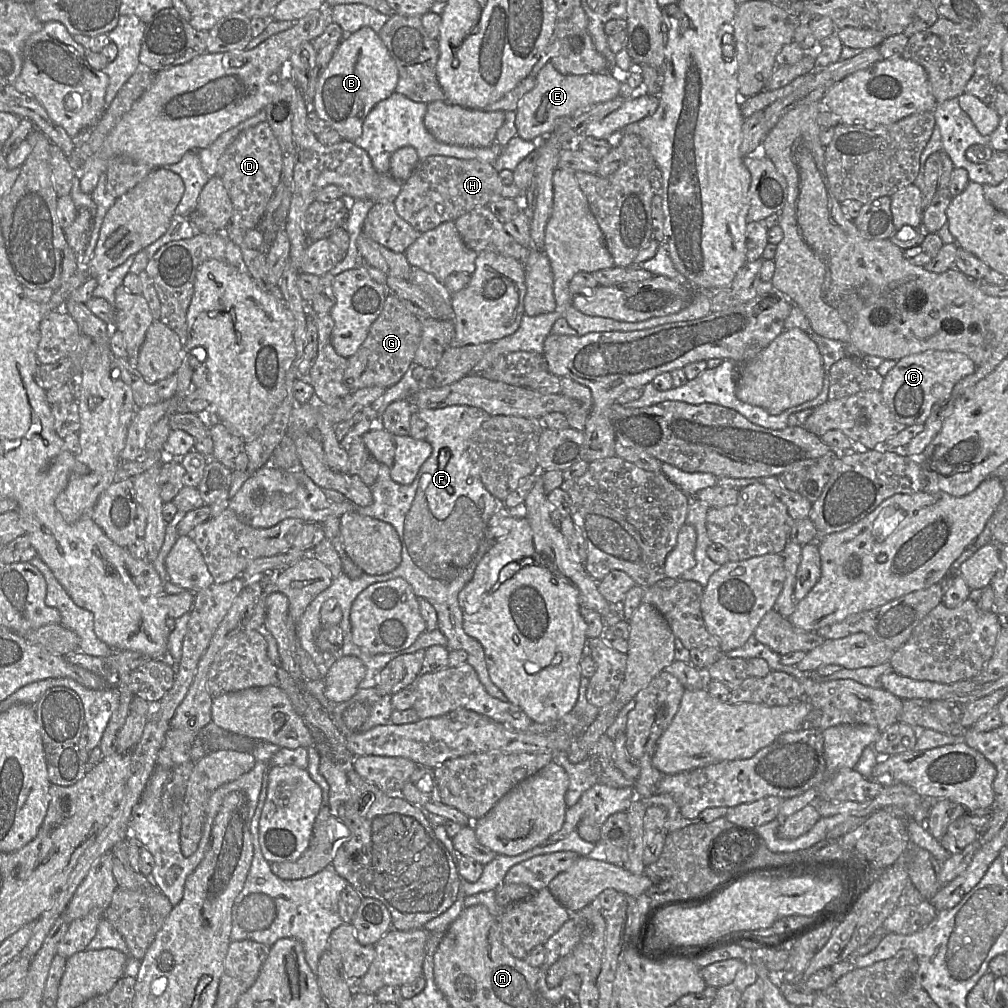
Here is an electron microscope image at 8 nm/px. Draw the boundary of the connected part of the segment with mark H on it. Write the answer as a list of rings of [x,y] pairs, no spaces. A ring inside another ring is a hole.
[[[432,155],[418,161],[394,201],[397,213],[420,233],[436,228],[447,221],[455,221],[463,214],[493,200],[511,198],[522,200],[522,192],[514,183],[503,184],[498,172],[487,162]]]

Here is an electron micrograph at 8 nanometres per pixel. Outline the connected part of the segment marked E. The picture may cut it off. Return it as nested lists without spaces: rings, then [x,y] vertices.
[[[547,62],[536,76],[534,87],[519,101],[515,126],[524,140],[538,141],[549,134],[563,117],[573,117],[589,107],[609,101],[622,93],[622,73],[616,67],[608,72],[564,75]]]

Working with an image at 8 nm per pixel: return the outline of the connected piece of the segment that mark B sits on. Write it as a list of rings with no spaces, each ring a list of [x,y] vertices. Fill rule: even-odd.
[[[362,27],[352,34],[346,34],[340,41],[335,54],[319,76],[310,109],[315,110],[321,119],[341,135],[343,140],[354,142],[362,134],[366,116],[377,103],[395,92],[397,83],[398,69],[387,47],[373,29]]]

